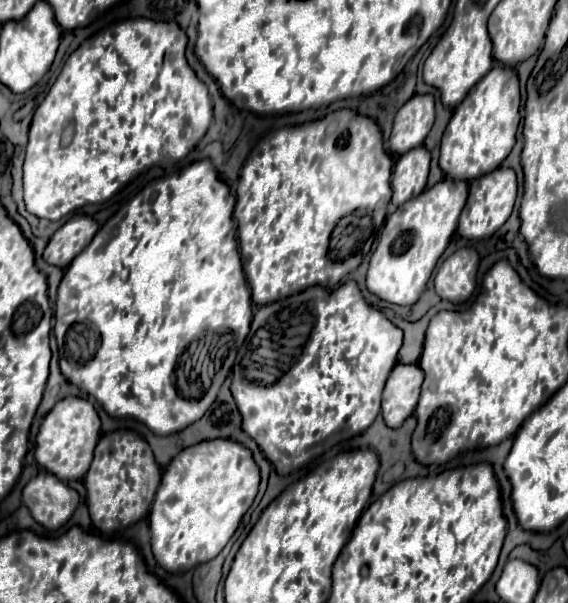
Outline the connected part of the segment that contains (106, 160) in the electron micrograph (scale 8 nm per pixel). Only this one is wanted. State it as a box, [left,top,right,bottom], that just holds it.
[24,18,212,220]

